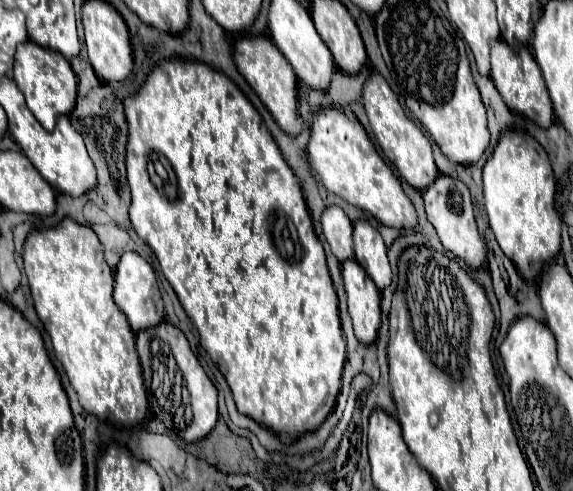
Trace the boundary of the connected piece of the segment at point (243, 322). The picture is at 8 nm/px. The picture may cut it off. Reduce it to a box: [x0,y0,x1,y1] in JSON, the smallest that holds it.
[123,59,345,439]

